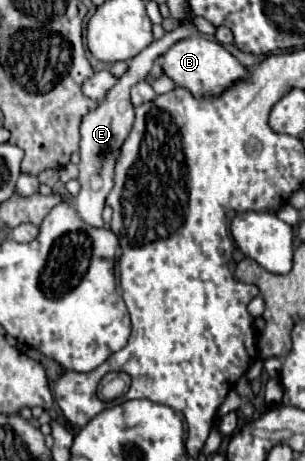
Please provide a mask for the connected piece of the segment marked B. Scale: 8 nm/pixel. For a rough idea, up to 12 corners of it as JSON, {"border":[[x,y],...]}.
{"border":[[201,34],[159,58],[197,98],[221,94],[245,68]]}

